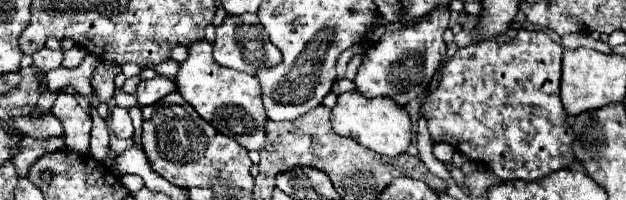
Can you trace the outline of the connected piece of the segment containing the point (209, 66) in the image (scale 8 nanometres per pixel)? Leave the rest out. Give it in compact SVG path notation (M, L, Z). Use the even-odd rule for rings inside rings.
M195 41L189 45L189 57L181 63L173 81L181 97L217 131L227 137L235 137L247 151L261 149L265 141L267 117L255 75L217 65L213 59L213 45L209 41Z

